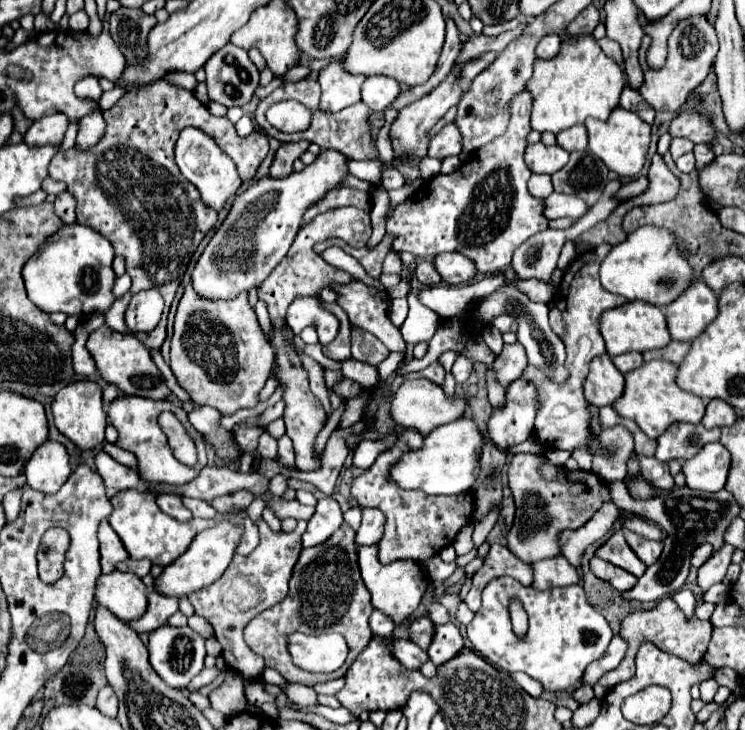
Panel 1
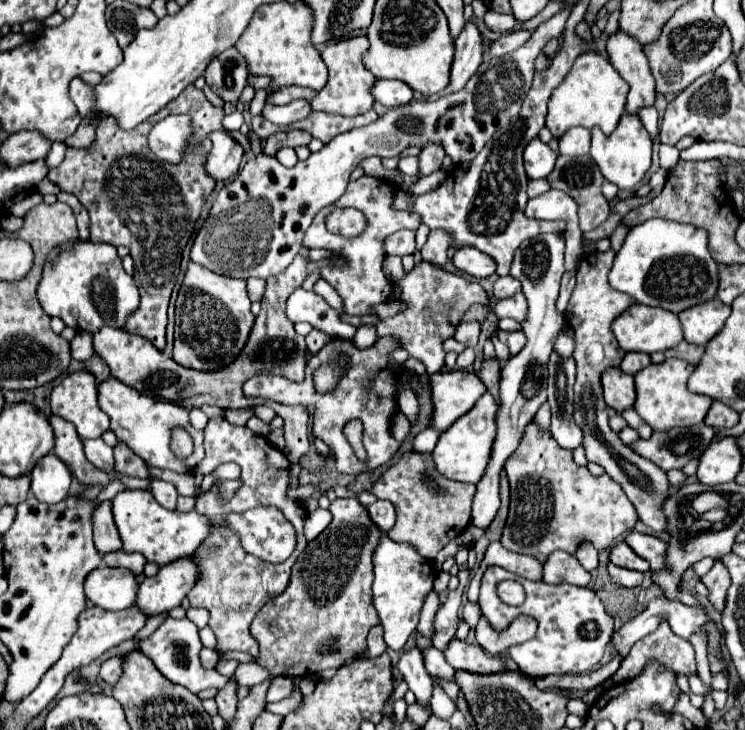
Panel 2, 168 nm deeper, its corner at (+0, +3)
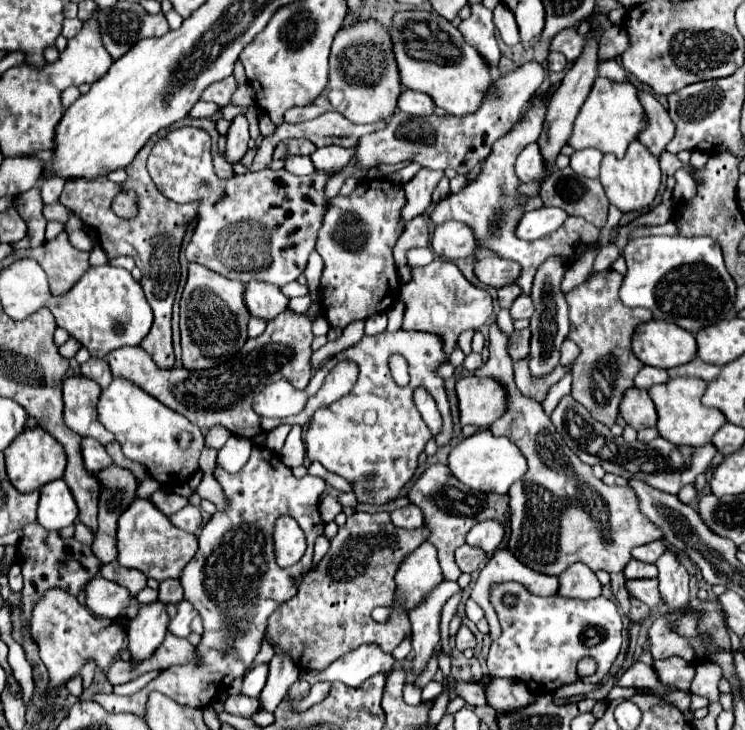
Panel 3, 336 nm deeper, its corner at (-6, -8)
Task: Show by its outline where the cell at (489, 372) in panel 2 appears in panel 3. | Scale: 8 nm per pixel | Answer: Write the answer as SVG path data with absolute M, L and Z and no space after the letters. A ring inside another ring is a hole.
M497 325L489 327L489 359L475 371L475 377L491 377L507 391L507 409L489 429L515 443L529 465L527 473L509 489L509 549L523 565L539 573L561 575L569 565L581 561L593 571L605 569L609 573L619 573L625 569L625 563L631 561L633 547L661 539L661 531L641 515L633 489L607 487L603 481L595 479L591 467L581 463L579 457L569 451L561 435L557 435L543 407L517 391L513 361L507 355L507 337ZM557 519L561 525L561 547Z

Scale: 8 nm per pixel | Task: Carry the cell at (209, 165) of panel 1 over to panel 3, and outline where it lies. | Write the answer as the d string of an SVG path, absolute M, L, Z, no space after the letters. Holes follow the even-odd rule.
M239 115L233 119L231 129L227 133L227 145L225 145L227 163L235 165L245 157L247 141L249 141L249 123L247 123L245 115Z

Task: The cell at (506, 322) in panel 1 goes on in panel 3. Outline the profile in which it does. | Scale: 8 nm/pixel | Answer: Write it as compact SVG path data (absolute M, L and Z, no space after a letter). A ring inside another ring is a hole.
M519 295L515 299L515 303L511 305L511 319L517 321L517 319L529 319L533 315L533 303L527 295Z

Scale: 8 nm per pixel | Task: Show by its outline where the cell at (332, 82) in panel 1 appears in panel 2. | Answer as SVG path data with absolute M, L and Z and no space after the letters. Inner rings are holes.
M351 36L339 42L329 42L325 46L321 58L329 68L329 80L325 88L319 90L317 96L309 102L311 110L323 110L323 112L333 112L343 116L359 116L373 108L375 100L371 96L371 84L375 84L377 78L363 64L363 52L367 52L367 48L369 48L367 36Z

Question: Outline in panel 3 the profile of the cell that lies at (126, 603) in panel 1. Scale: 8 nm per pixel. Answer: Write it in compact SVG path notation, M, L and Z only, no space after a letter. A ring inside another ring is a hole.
M101 575L89 581L89 585L85 587L85 597L91 613L109 619L117 619L133 601L133 597L129 597L129 591L125 587Z

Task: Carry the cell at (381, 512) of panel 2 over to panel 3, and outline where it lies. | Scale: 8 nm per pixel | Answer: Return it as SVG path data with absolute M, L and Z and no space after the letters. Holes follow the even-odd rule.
M405 505L401 509L395 509L389 513L391 515L391 523L395 527L403 527L403 529L417 529L423 525L423 519L421 519L421 511L413 505Z

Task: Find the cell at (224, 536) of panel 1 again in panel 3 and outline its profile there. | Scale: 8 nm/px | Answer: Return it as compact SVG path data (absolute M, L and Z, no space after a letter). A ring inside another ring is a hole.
M159 599L141 605L135 619L127 625L127 641L133 661L143 661L147 655L151 655L165 639L169 625L169 615L165 609L165 603Z

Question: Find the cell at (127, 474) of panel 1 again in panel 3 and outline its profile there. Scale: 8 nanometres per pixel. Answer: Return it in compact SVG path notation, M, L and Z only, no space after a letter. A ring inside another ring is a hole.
M83 439L81 449L83 449L85 467L89 471L103 471L113 465L113 459L105 451L105 447L101 443L95 443L95 439Z

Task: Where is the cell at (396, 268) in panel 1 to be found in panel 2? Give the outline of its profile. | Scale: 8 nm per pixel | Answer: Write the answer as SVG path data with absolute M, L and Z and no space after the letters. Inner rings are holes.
M403 230L387 236L385 240L385 252L405 256L415 250L415 230Z

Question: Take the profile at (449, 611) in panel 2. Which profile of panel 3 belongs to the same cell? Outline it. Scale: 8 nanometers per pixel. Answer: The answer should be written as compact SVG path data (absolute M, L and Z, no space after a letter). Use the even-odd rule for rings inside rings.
M461 625L457 635L455 635L455 647L459 651L465 651L467 647L475 647L475 637L473 637L473 633L465 625Z

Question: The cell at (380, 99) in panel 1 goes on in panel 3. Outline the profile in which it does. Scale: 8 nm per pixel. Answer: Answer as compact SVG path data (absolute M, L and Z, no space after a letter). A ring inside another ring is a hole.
M405 89L397 99L397 111L409 113L409 115L431 115L433 113L433 101L425 93Z

